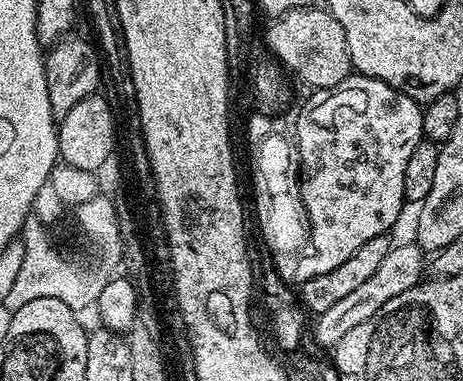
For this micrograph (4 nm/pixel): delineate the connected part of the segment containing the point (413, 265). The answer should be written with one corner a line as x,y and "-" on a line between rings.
416,242
401,243
398,247
397,244
390,246
387,258
380,263
379,269
375,269
375,274
364,285
359,285
359,289
354,289
350,295
342,297
335,305
331,305
331,309
327,309
327,313
316,316
314,323
317,324
313,327
314,337
326,349
336,347
337,342
343,337
343,333
347,333
347,329
355,329
355,325
363,325
363,321
375,317
375,313
379,309
383,309
383,305
387,305
387,301
391,301
391,297
399,297
399,293
407,293
407,289
422,282
421,270
425,271
426,267
426,256

